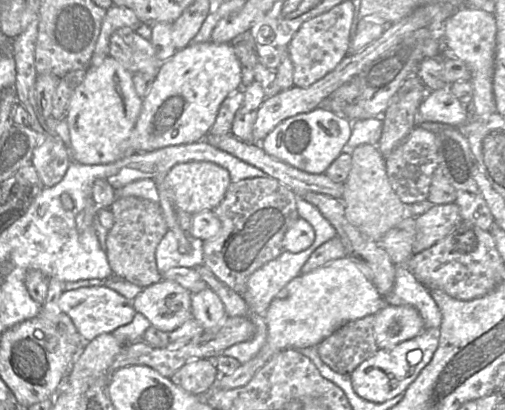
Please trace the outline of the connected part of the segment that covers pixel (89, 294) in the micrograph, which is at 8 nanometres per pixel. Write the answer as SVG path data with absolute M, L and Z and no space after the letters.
M106 286L65 290L58 303L61 311L70 317L85 342L89 342L101 334L112 333L118 327L130 323L136 314L132 300Z

